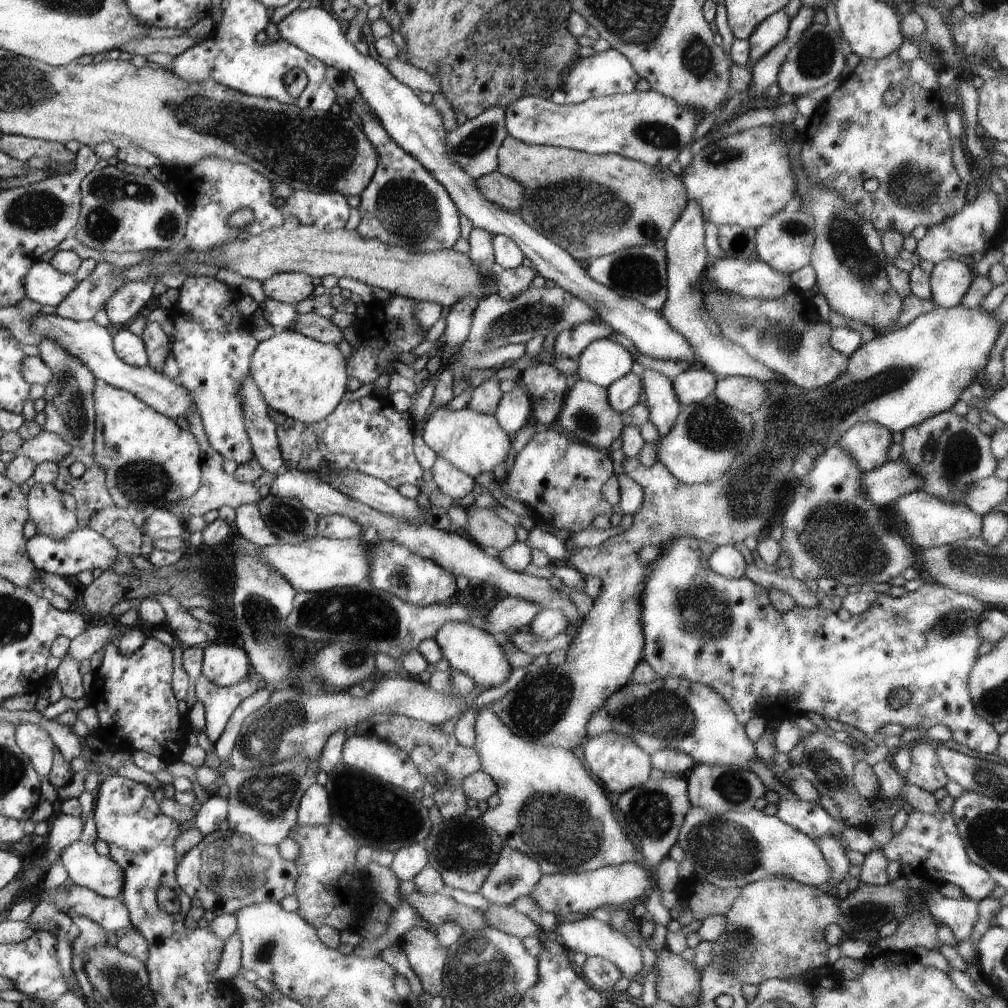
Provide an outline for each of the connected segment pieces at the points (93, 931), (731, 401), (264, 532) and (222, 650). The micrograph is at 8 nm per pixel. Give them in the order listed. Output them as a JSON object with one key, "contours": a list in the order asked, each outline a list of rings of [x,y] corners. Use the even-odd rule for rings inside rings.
{"contours":[[[[73,916],[72,923],[78,927],[80,931],[78,936],[71,943],[73,952],[73,971],[80,985],[80,990],[84,994],[84,999],[88,1006],[94,1007],[98,1006],[96,1000],[94,999],[95,989],[90,984],[90,980],[86,975],[86,970],[84,970],[84,952],[102,944],[106,945],[107,934],[104,928],[101,928],[98,924],[91,922],[88,918],[84,916]]],[[[740,376],[719,378],[719,384],[713,396],[723,404],[748,414],[771,398],[766,384],[762,384],[756,378]]],[[[242,504],[236,508],[236,528],[241,537],[257,546],[279,544],[278,538],[266,526],[262,514],[256,504]]],[[[216,642],[203,649],[201,675],[220,687],[233,686],[249,676],[250,664],[240,646]]]]}

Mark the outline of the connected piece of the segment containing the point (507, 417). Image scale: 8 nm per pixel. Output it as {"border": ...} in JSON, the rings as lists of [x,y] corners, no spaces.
{"border":[[[520,384],[503,394],[493,416],[508,433],[518,433],[532,420],[533,407],[530,394]]]}

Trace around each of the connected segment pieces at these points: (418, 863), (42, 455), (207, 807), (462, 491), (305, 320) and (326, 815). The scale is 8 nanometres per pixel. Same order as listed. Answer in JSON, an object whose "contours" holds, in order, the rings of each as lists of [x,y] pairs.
{"contours":[[[[412,843],[400,848],[398,852],[394,853],[394,861],[390,864],[389,868],[394,872],[399,880],[408,881],[413,880],[418,876],[418,872],[422,872],[427,865],[428,854],[426,852],[426,848],[424,848],[422,843]]],[[[42,431],[32,440],[26,440],[17,455],[26,456],[38,465],[42,462],[58,463],[68,456],[70,450],[72,446],[60,434]]],[[[214,794],[196,808],[196,814],[192,821],[195,827],[203,836],[208,836],[219,830],[227,821],[228,800],[222,796]]],[[[438,457],[431,471],[434,484],[440,492],[450,496],[454,501],[464,498],[472,490],[477,489],[478,485],[474,477],[461,472],[444,458]]],[[[313,313],[300,314],[296,318],[292,330],[302,333],[303,336],[336,346],[339,346],[344,340],[342,330],[334,325],[331,320]]],[[[312,784],[304,792],[297,810],[297,821],[300,826],[323,825],[327,826],[334,819],[334,810],[331,809],[331,798],[325,786]]]]}

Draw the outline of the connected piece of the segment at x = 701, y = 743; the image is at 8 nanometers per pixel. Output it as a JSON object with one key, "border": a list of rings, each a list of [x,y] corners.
{"border":[[[680,676],[655,679],[648,684],[630,682],[591,717],[588,737],[616,732],[630,736],[646,753],[675,749],[690,756],[695,765],[744,768],[756,761],[754,742],[738,720],[726,698],[707,685],[692,683]]]}

